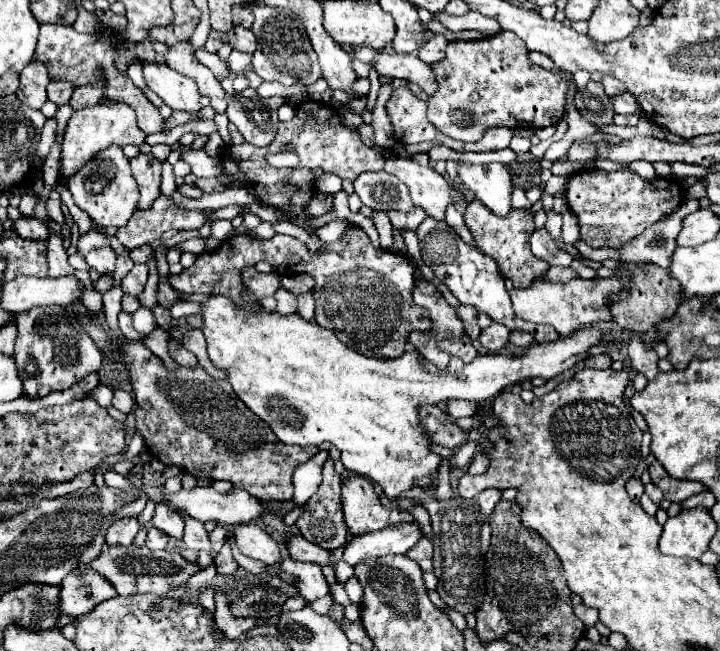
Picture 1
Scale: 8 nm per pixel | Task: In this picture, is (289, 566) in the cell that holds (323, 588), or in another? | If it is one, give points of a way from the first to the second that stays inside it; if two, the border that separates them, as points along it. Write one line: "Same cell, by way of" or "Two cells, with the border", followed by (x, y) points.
Same cell, by way of (308, 578)

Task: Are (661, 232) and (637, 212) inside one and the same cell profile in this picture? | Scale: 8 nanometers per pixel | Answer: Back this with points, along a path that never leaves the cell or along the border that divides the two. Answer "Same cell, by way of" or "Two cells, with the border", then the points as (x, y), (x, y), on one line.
Two cells, with the border (619, 249), (628, 241), (641, 235), (641, 232), (652, 227), (653, 224), (656, 224), (666, 215), (675, 213), (684, 200)

